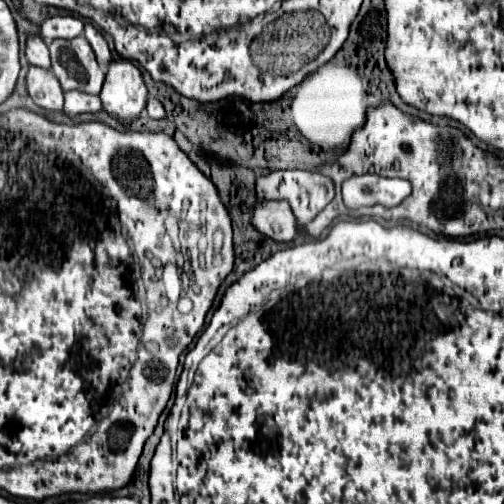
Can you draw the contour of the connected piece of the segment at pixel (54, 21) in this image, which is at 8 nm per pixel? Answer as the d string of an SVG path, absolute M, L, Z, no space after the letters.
M50 16L42 22L40 26L40 34L42 40L46 44L52 44L52 40L64 38L64 40L72 40L76 36L80 36L84 30L84 22L76 16Z

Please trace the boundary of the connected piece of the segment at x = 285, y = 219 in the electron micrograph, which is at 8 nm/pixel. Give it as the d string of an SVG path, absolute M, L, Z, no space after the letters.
M262 202L252 208L252 224L276 242L290 242L296 236L296 222L284 202Z

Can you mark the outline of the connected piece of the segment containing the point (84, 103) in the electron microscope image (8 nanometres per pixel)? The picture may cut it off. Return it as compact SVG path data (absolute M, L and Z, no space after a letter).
M66 92L64 94L66 102L64 102L64 114L68 114L70 118L84 114L84 112L100 112L102 110L102 102L100 98L94 98L92 94L82 94L82 92Z

